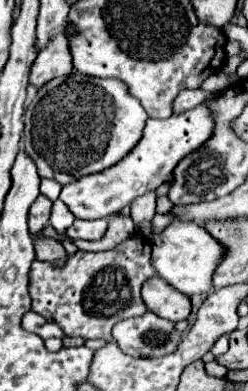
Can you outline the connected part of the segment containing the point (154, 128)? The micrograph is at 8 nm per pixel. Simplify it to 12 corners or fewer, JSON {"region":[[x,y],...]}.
{"region":[[207,102],[149,118],[107,172],[63,186],[75,218],[105,218],[171,180],[211,136]]}

